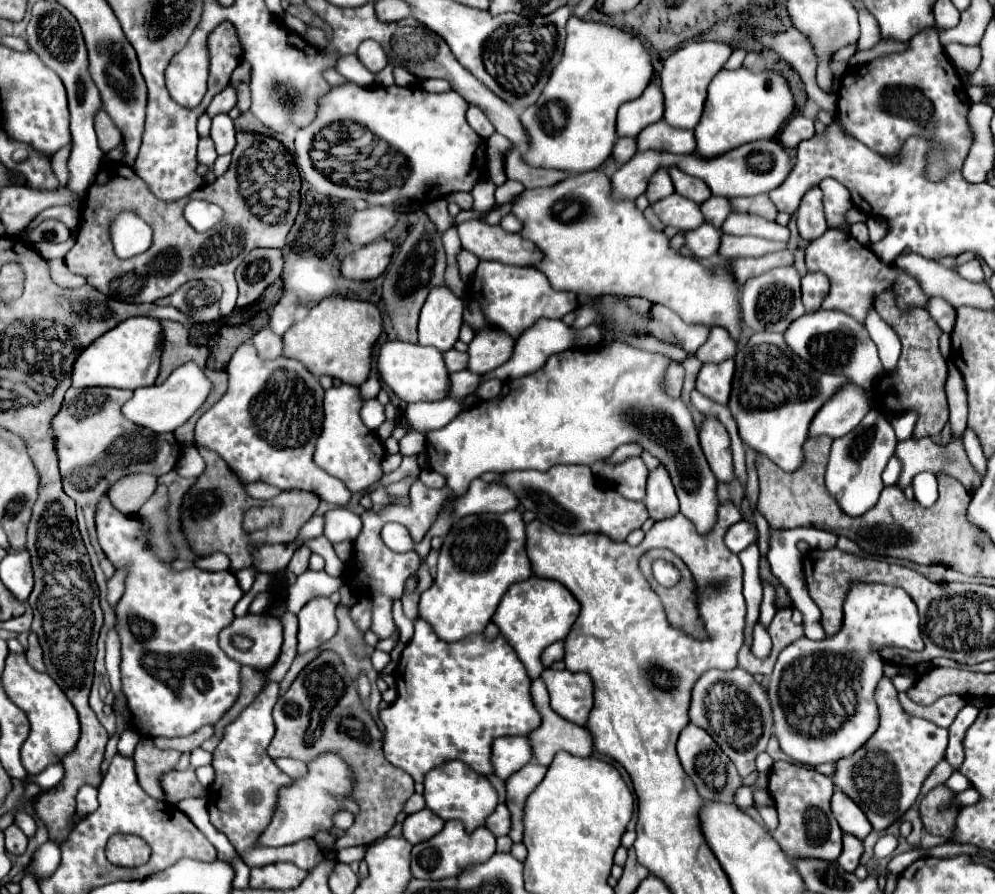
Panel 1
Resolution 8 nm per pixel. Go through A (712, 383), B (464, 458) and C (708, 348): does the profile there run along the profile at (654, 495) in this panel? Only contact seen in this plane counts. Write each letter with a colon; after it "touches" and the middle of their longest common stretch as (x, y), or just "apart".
A: apart
B: touches (673, 485)
C: apart

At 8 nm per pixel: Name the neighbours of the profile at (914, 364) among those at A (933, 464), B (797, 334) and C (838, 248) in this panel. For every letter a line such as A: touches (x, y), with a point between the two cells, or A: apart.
A: touches (921, 437)
B: touches (875, 379)
C: touches (895, 301)

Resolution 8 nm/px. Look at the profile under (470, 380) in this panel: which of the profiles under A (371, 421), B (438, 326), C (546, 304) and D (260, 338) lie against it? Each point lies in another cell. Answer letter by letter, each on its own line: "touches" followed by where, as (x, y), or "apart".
A: apart
B: apart
C: apart
D: apart

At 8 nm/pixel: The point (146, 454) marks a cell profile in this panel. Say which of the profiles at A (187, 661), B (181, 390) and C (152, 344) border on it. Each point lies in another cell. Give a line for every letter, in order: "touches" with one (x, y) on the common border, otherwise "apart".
A: touches (94, 518)
B: touches (138, 424)
C: touches (101, 386)

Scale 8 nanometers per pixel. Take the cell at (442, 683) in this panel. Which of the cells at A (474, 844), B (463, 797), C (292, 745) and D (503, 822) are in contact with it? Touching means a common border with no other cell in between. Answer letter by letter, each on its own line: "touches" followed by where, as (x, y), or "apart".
A: apart
B: touches (454, 760)
C: touches (394, 764)
D: apart

